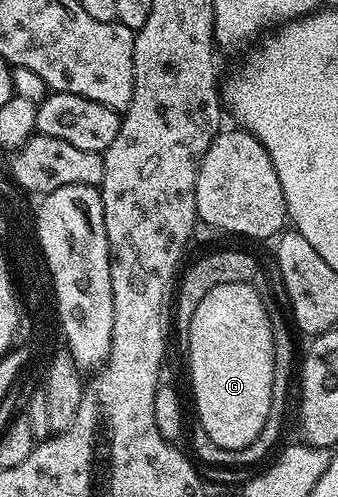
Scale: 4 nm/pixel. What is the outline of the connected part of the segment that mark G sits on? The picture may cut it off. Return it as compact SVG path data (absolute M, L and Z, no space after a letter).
M253 283L215 285L188 320L189 379L193 382L193 403L197 406L200 430L216 447L228 451L243 449L263 433L273 392L273 330L267 309L263 309L260 290Z

